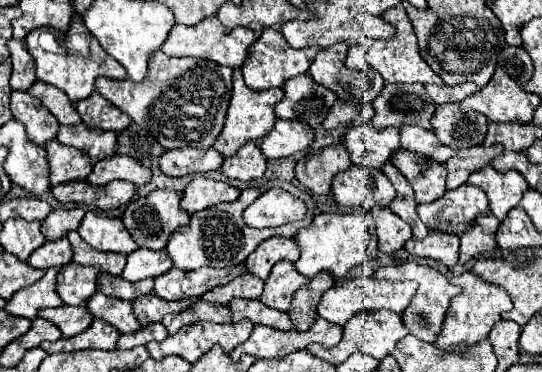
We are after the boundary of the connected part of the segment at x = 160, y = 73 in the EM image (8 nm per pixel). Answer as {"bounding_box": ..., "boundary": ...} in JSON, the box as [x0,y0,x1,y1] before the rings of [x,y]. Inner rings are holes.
{"bounding_box":[95,51,231,149],"boundary":[[[155,51],[149,57],[149,71],[143,81],[133,83],[131,79],[109,79],[99,77],[95,83],[97,93],[109,99],[115,107],[125,111],[139,127],[151,131],[155,139],[165,149],[179,149],[179,147],[211,147],[223,129],[223,119],[227,115],[229,99],[231,99],[231,67],[217,65],[215,61],[197,59],[197,57],[167,57],[163,51]]]}

